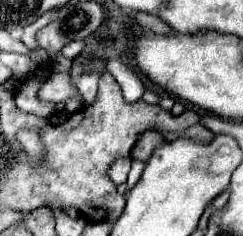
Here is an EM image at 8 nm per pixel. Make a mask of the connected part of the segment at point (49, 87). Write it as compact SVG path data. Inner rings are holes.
M51 73L49 79L41 85L37 97L41 101L64 102L71 95L79 95L77 89L73 89L73 85L69 83L69 73Z

